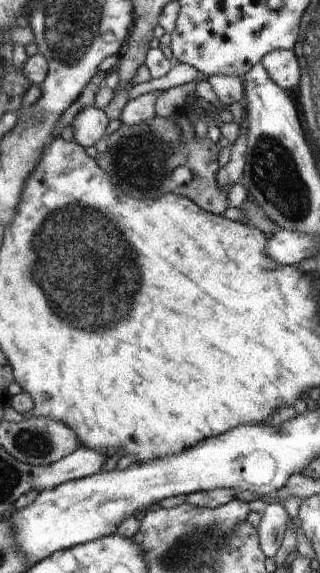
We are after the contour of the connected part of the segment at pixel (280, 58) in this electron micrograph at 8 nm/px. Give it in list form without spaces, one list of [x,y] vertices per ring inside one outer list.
[[[275,50],[260,61],[283,89],[294,91],[300,82],[300,65],[293,50]]]

